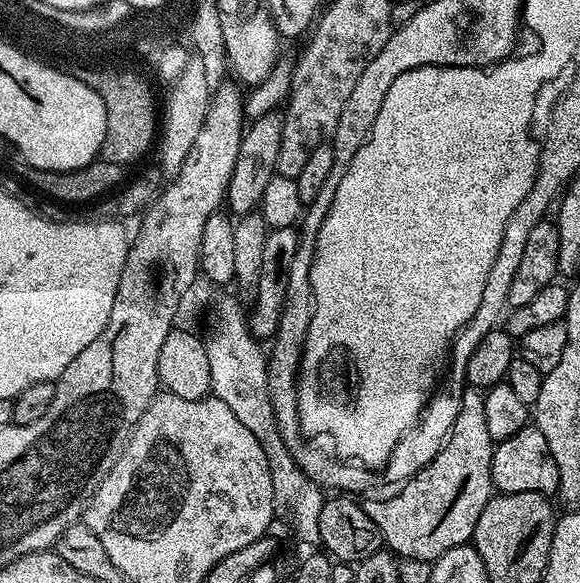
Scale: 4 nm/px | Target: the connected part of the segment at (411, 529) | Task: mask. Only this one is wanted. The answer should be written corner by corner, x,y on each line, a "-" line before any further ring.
466,386
453,432
437,456
413,479
400,484
394,495
364,500
367,517
375,521
384,546
401,559
434,561
448,550
472,540
479,513
483,513
487,501
495,494
491,477
495,444
491,433
487,433
484,400
478,388

